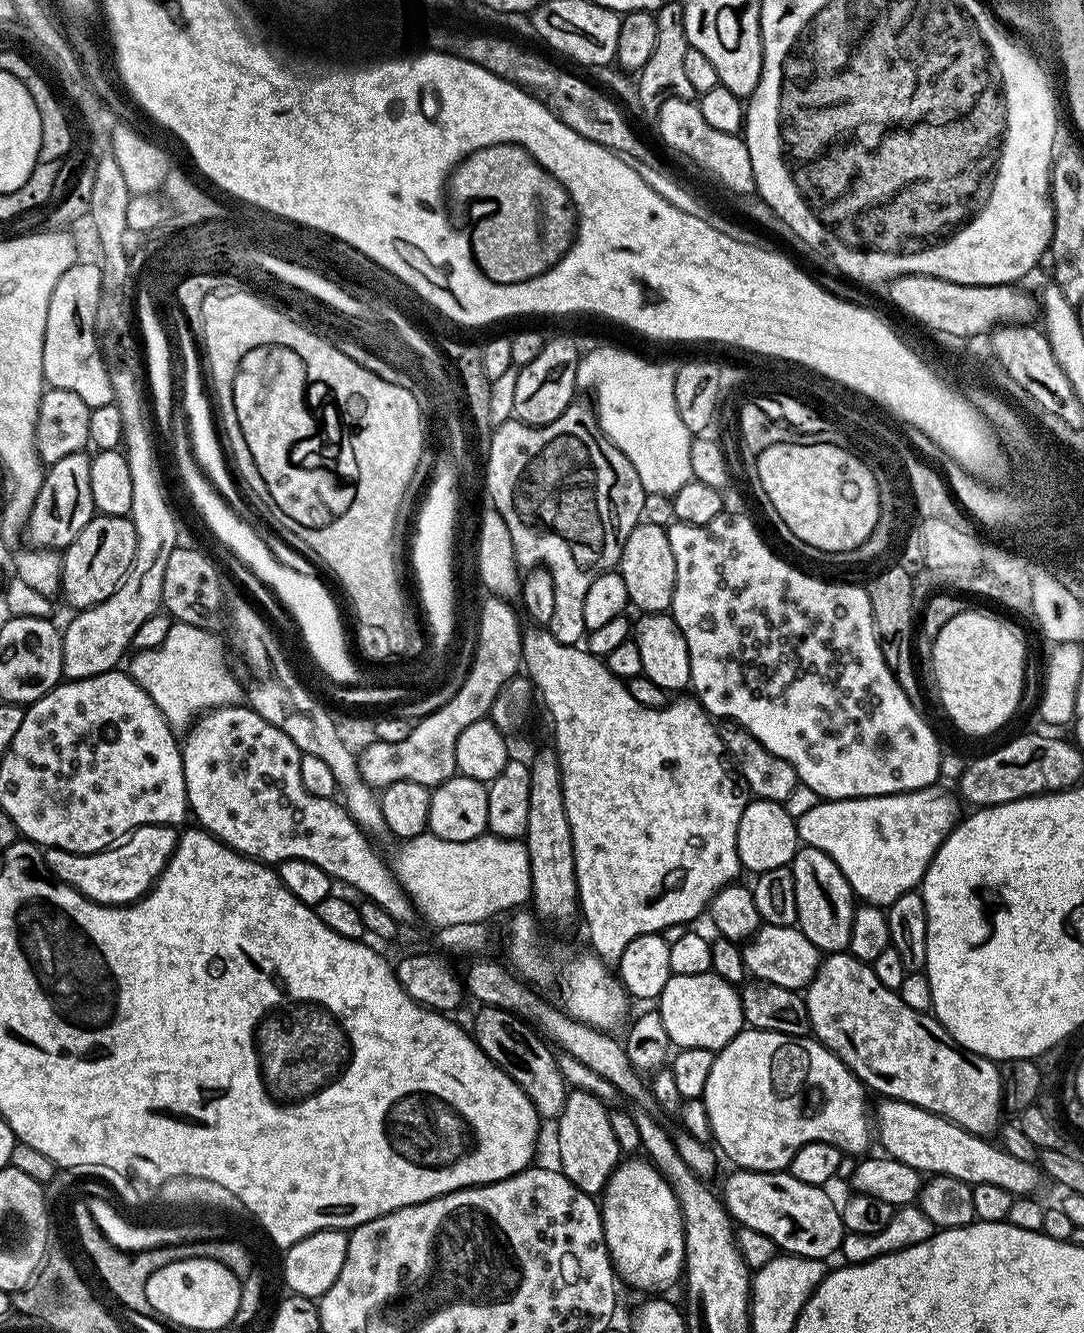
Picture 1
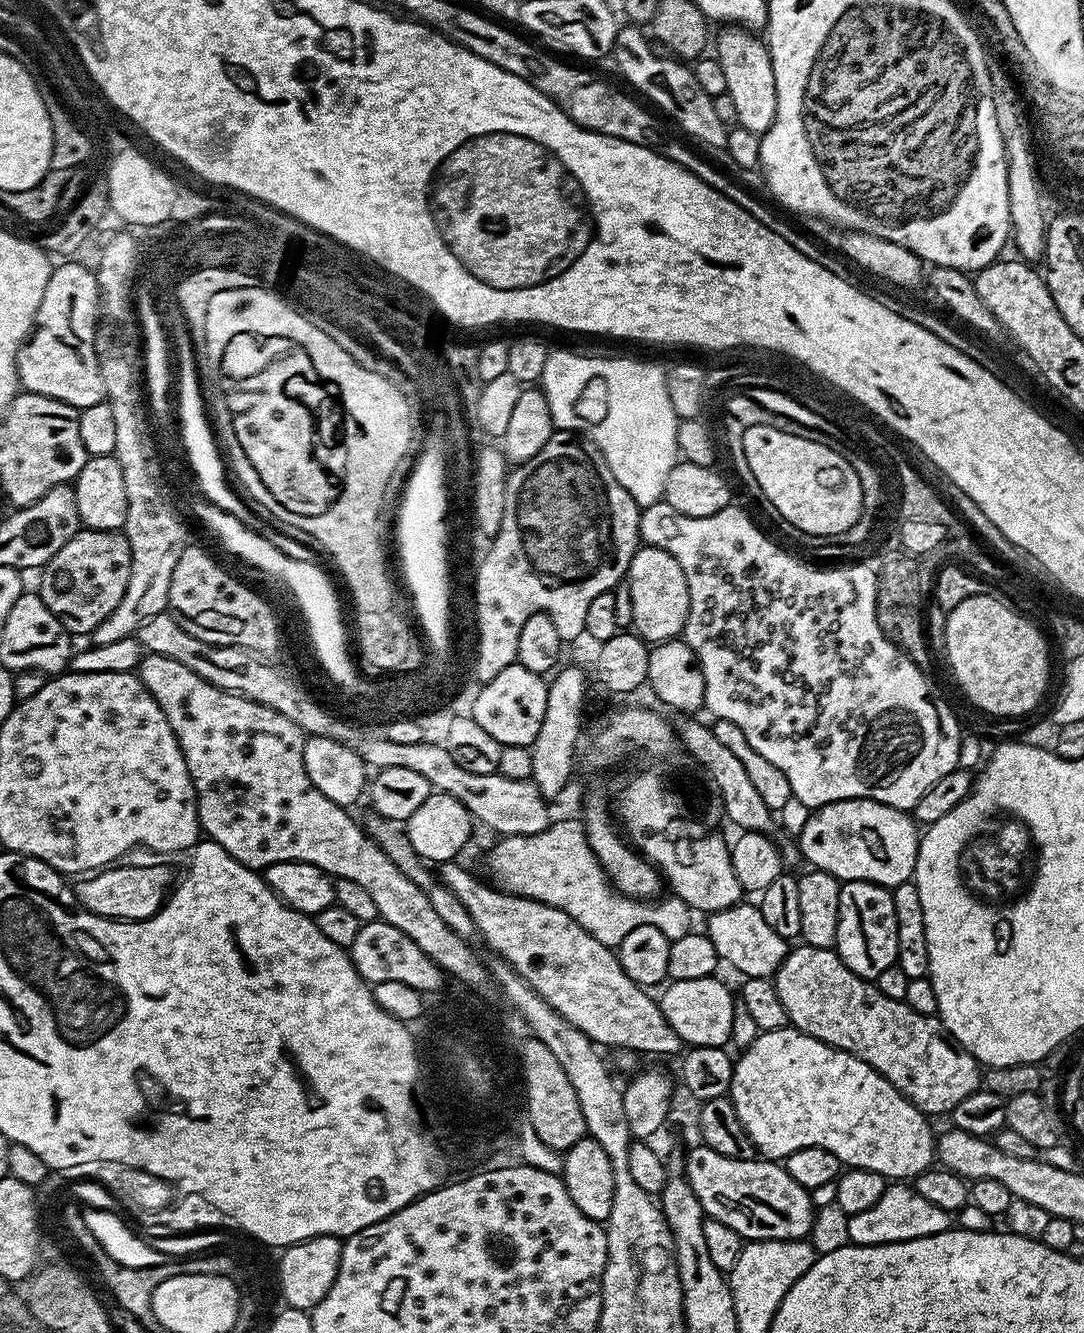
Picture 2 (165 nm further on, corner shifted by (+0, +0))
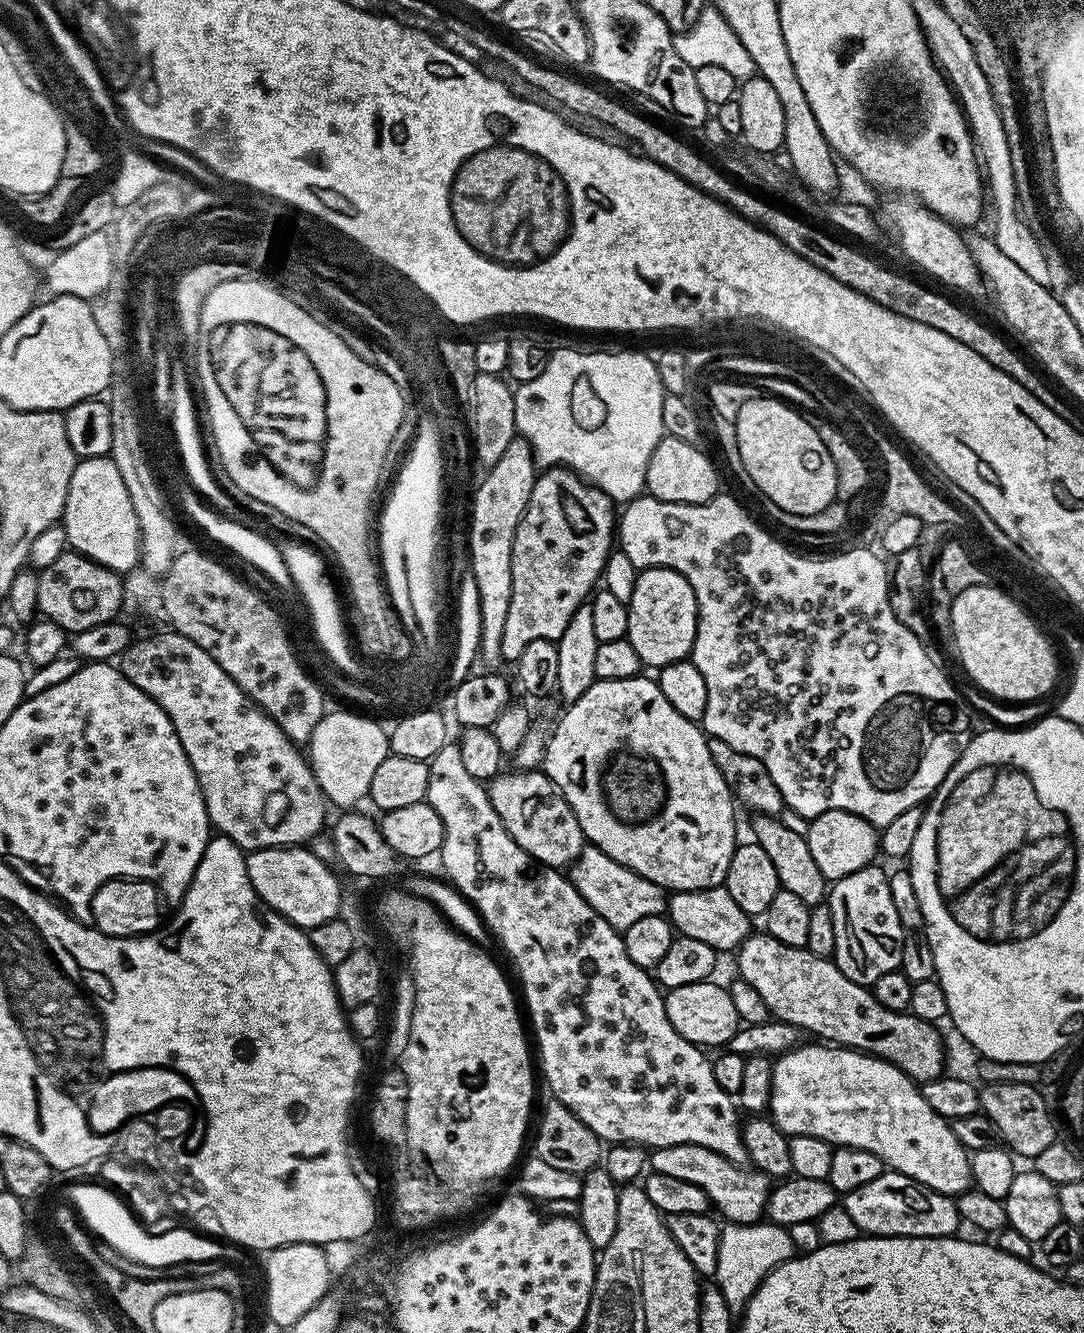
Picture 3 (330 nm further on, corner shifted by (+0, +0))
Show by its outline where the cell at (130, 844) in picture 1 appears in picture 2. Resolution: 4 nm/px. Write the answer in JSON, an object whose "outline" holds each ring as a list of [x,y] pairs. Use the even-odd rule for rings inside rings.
{"outline":[[[133,851],[121,853],[120,859],[112,856],[103,864],[88,867],[81,873],[81,880],[75,883],[76,900],[88,912],[108,919],[145,920],[152,916],[167,897],[173,883],[172,872],[164,864],[134,864],[134,857]]]}

